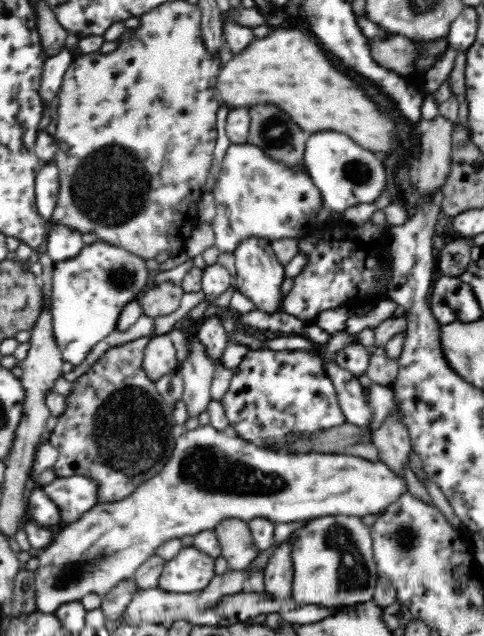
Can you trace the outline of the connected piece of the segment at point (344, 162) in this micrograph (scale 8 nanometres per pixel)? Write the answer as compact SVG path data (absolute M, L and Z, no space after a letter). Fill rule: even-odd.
M324 132L312 134L305 145L304 165L322 193L325 208L343 214L344 211L358 204L372 204L390 184L390 174L384 162L375 154L358 146L346 134Z

